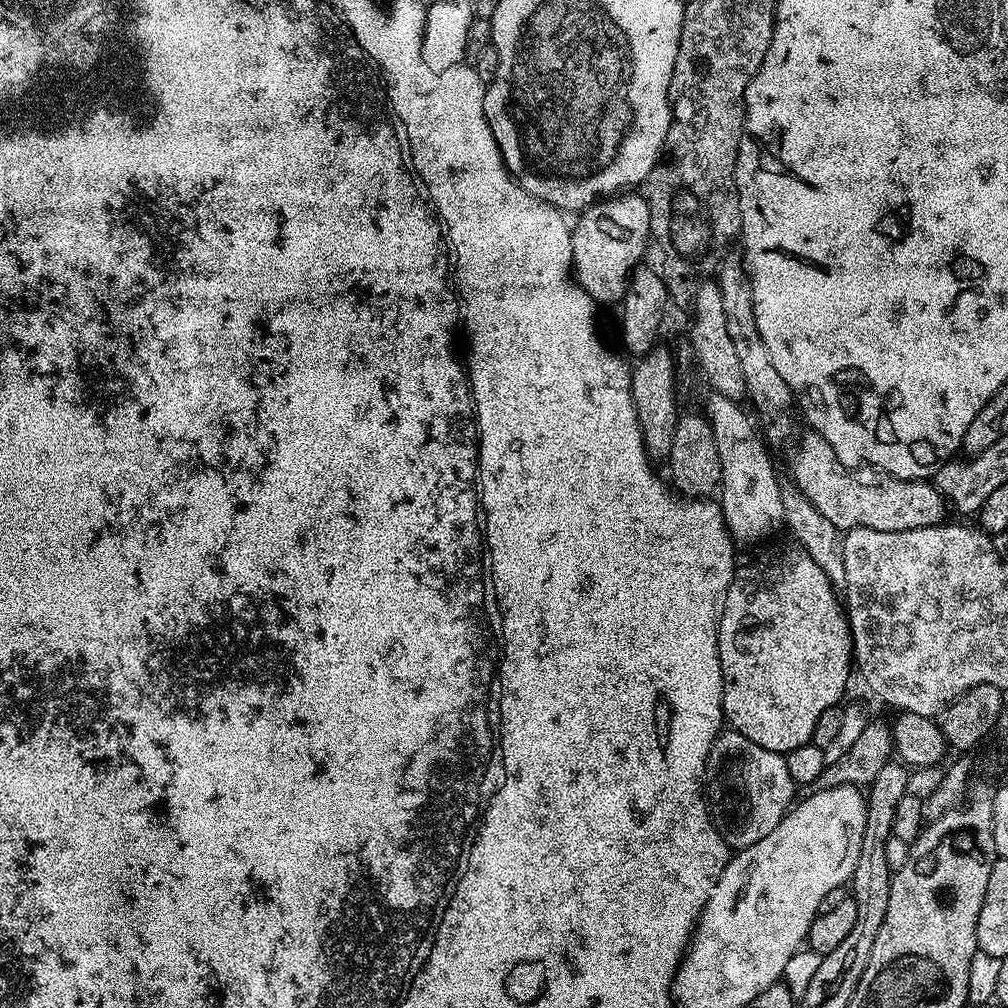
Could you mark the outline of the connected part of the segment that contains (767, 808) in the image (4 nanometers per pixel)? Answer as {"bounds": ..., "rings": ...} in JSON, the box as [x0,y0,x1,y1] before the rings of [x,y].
{"bounds":[702,730,798,850],"rings":[[[724,730],[717,736],[702,779],[712,825],[732,850],[749,848],[766,838],[782,822],[794,803],[792,795],[798,792],[786,767],[785,753],[766,750],[735,730]]]}

